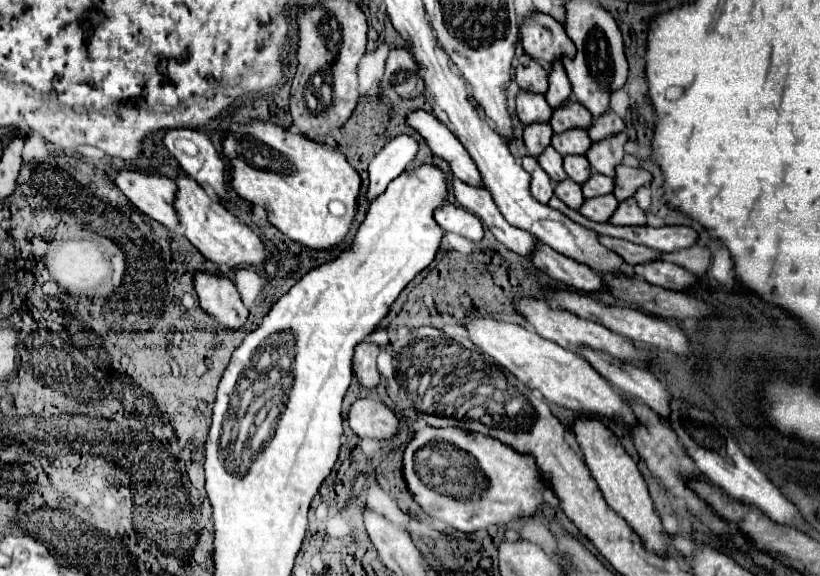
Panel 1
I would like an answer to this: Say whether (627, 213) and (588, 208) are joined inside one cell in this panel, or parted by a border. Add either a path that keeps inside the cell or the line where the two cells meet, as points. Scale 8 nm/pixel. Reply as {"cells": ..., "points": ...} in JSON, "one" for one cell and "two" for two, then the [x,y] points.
{"cells":"two","points":[[609,222],[610,218],[614,215],[614,212],[616,212],[616,210],[619,208],[619,202]]}

